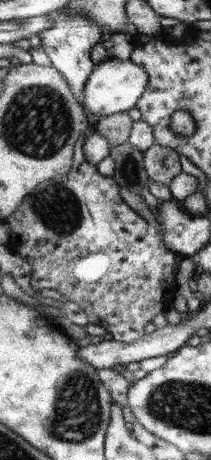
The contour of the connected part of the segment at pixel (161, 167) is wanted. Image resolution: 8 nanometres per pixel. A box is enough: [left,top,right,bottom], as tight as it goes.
[144,143,182,186]

